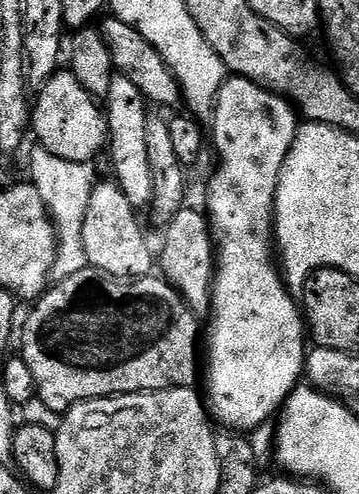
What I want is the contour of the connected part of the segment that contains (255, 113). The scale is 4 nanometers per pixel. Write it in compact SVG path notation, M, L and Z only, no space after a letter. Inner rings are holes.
M228 78L213 108L219 168L207 187L205 214L215 240L217 266L211 294L211 328L205 331L205 402L214 422L223 423L219 425L236 433L251 433L268 422L300 386L307 365L309 332L305 316L277 266L277 255L273 250L275 194L281 165L285 165L285 157L295 140L296 126L297 112L288 100L248 79Z

